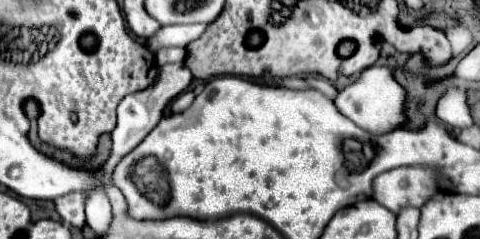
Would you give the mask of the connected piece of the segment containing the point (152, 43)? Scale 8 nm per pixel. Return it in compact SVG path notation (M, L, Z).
M196 23L196 25L170 25L162 27L156 37L146 41L146 47L156 53L160 47L172 47L172 45L188 45L190 41L198 39L200 33L204 33L206 25Z

